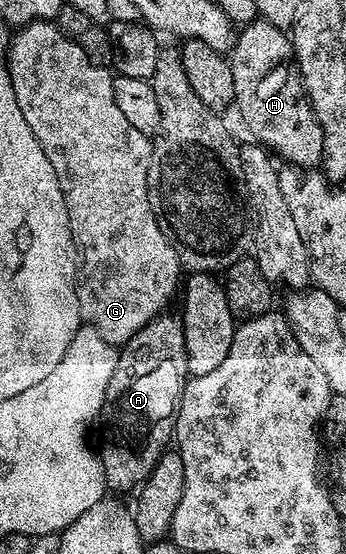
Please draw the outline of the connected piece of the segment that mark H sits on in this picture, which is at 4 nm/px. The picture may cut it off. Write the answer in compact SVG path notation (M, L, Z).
M263 20L247 23L237 33L230 61L236 93L234 106L240 109L249 132L256 137L253 139L277 159L285 158L289 167L319 167L322 128L304 93L304 79L296 69L291 37L281 27Z

